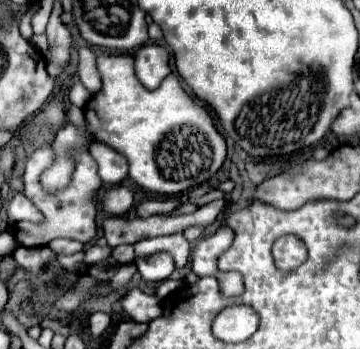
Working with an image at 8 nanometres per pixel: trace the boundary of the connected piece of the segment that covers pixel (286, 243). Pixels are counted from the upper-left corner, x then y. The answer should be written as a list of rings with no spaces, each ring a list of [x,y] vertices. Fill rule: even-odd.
[[[294,235],[280,237],[272,247],[272,255],[274,255],[274,265],[284,273],[298,269],[308,257],[306,245]]]

